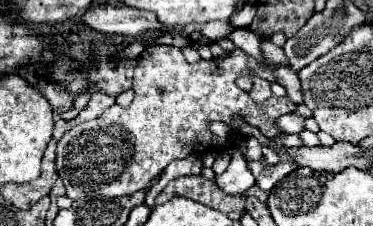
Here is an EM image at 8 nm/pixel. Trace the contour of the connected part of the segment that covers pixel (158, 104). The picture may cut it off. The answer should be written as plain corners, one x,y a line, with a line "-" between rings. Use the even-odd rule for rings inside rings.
145,47
143,61
135,67
135,79
133,79
133,91
135,99
133,103
123,109
119,105
111,105
105,113
101,113
97,119
75,125
71,131
67,131
59,143
57,143
57,171
67,187
67,197
81,199
81,197
93,197
93,195
105,195
105,197
123,197
131,195
139,189
147,189
149,181
157,177
173,159
183,159
191,153
203,153
217,143
211,139
211,133
207,131
209,121
223,121
231,123
231,117
239,113
249,125
257,127
265,137
273,139
281,131
273,125
273,121
279,115
291,113
295,109
295,103
289,101
289,97
269,97
265,103
255,105
251,97
235,85
235,79
247,71
253,71
259,77
265,77
267,81
275,81
271,71
263,71
253,57
243,53
241,49
235,49
223,59
211,59
211,61
199,61
195,65
189,65
177,47

